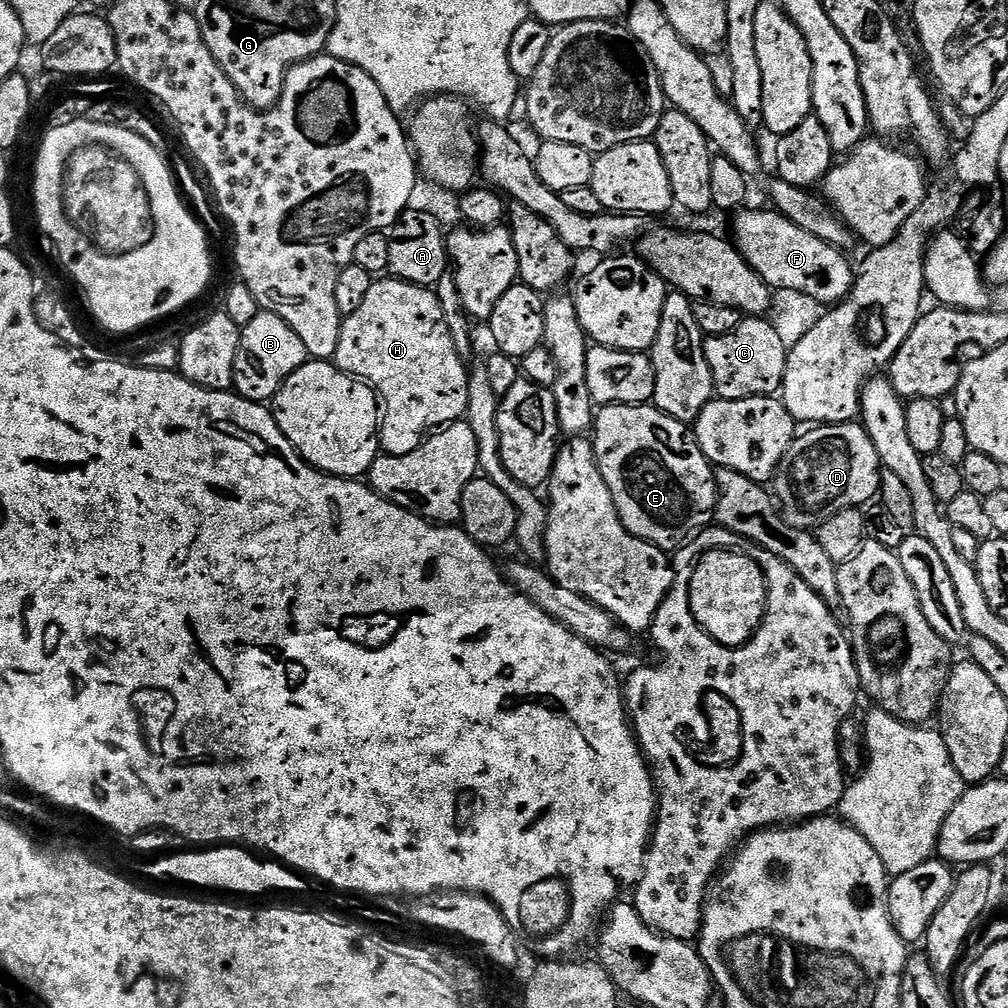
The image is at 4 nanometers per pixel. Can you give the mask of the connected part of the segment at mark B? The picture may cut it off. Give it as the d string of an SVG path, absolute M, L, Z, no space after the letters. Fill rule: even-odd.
M261 310L240 329L232 388L244 400L253 400L256 404L271 402L278 394L282 382L286 382L286 378L290 378L290 374L308 363L309 359L302 338L294 334L292 327L282 318L278 318L278 314Z

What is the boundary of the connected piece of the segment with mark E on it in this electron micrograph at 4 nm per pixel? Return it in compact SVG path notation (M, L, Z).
M651 403L646 404L605 404L595 413L594 416L594 447L596 450L596 461L598 470L602 470L602 478L606 486L610 486L610 494L616 503L616 509L620 511L622 522L630 534L650 542L654 546L665 550L683 548L697 533L703 531L713 523L716 514L716 474L714 466L702 454L698 446L693 429L687 424L670 418L664 412L659 412Z

